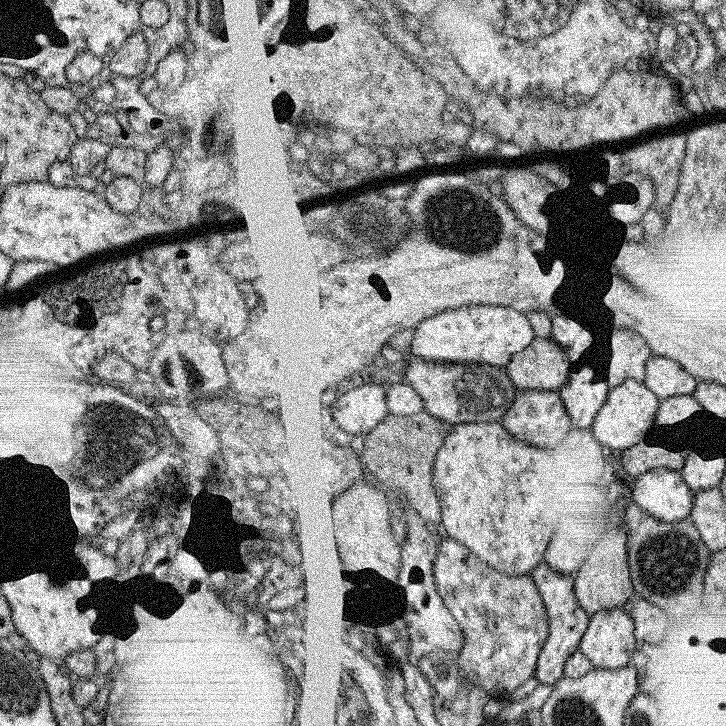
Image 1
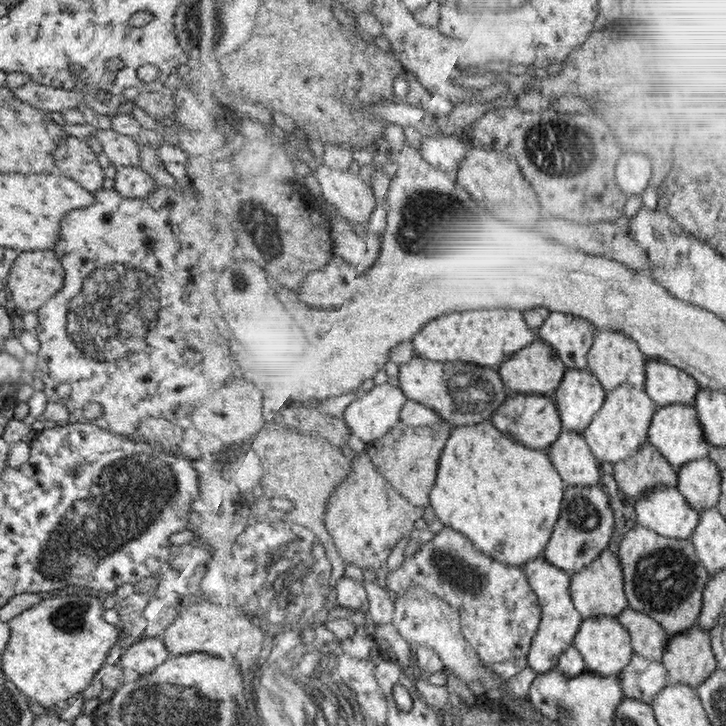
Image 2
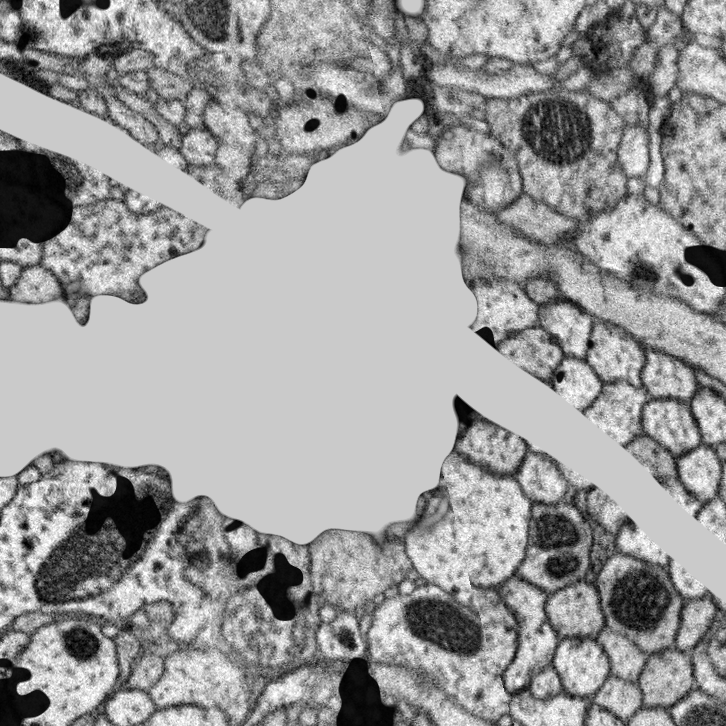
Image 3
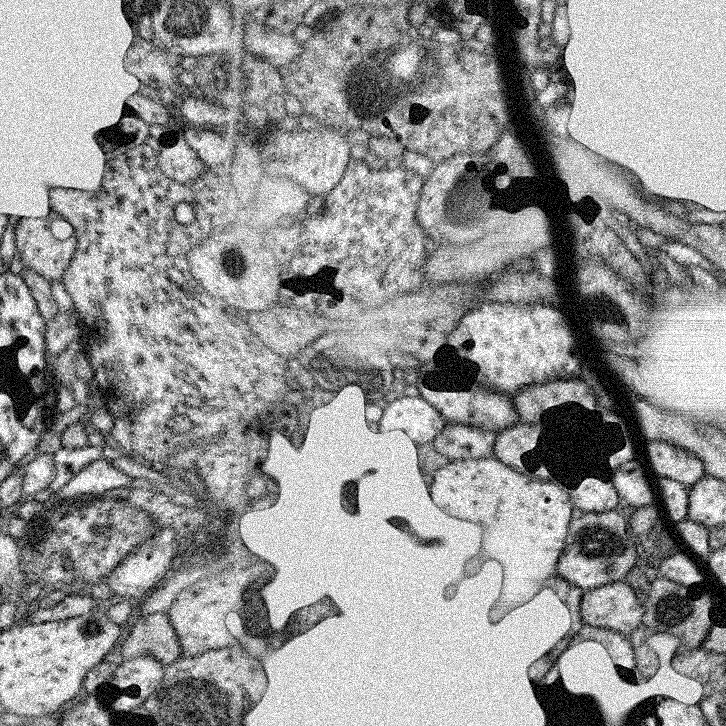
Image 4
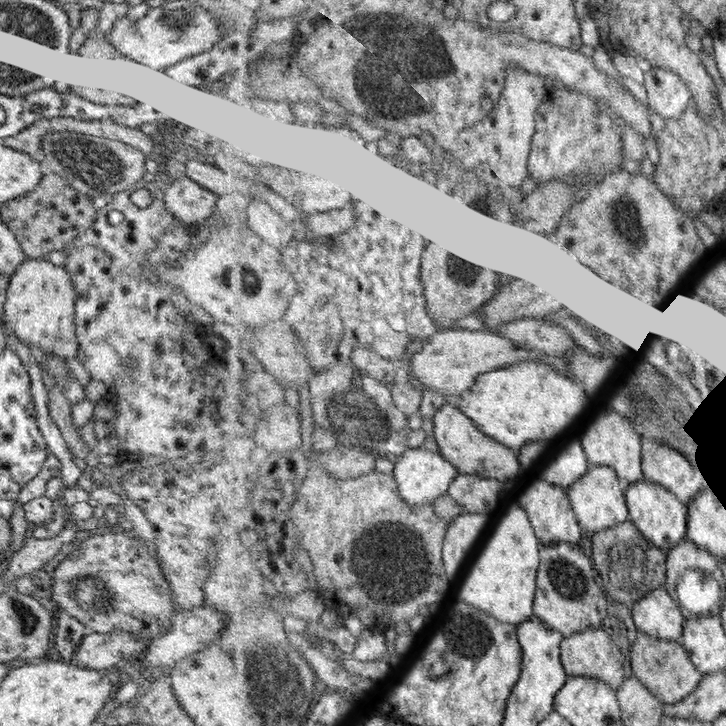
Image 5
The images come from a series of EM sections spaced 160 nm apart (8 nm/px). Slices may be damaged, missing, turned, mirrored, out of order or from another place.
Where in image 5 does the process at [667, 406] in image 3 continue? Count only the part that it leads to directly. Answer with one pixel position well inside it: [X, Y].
[657, 512]

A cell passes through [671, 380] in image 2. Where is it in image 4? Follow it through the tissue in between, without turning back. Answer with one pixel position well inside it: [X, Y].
[668, 461]

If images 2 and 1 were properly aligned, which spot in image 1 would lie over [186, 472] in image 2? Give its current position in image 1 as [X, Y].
[166, 427]

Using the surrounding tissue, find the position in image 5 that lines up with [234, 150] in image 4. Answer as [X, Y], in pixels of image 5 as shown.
[238, 177]

